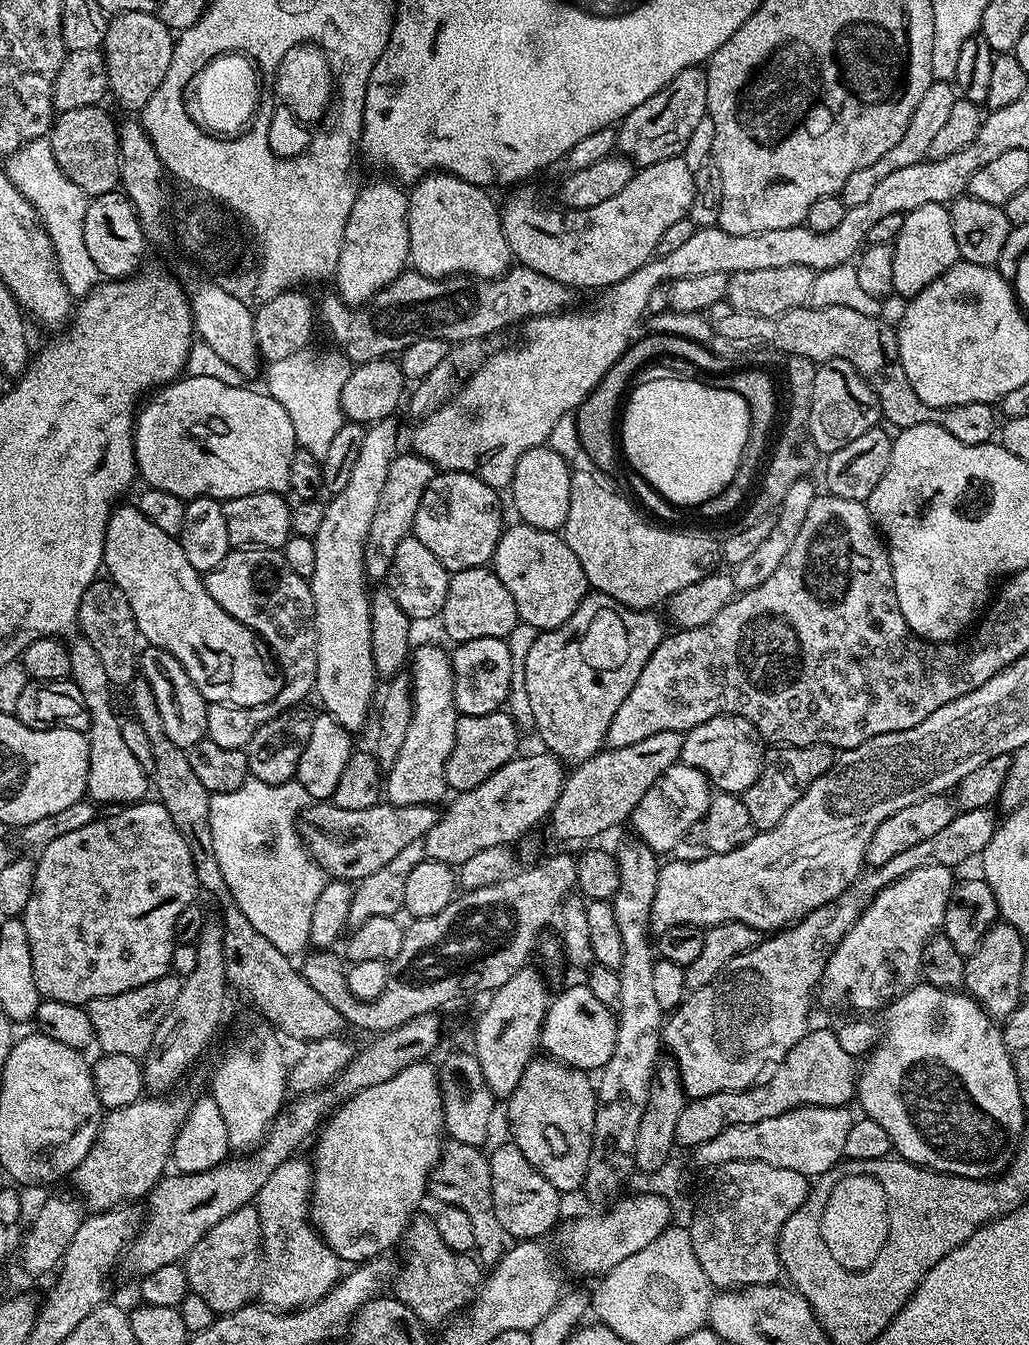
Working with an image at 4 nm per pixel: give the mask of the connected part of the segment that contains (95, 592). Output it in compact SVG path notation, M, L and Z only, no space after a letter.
M97 578L86 594L82 594L82 602L78 606L78 628L83 639L88 640L98 653L108 681L114 686L131 685L138 675L138 649L142 637L134 622L134 610L130 610L130 602L126 602L126 594L118 590L113 580Z

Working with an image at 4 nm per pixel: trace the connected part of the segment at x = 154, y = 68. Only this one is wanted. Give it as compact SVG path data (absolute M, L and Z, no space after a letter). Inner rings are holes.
M125 12L109 19L102 45L104 68L108 72L108 92L122 107L132 111L129 113L139 113L140 109L146 106L146 102L150 102L150 94L154 94L154 90L162 86L166 70L170 70L173 43L174 32L161 22L156 12Z

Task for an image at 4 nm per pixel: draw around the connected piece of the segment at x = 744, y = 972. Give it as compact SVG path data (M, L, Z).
M979 808L969 812L957 811L950 826L945 826L940 833L901 850L881 868L872 868L857 876L856 881L837 900L831 900L829 904L815 908L791 926L761 939L749 952L734 957L715 978L706 982L706 986L691 989L679 1008L665 1019L662 1033L663 1047L667 1055L669 1052L673 1056L669 1057L680 1071L685 1097L688 1100L697 1100L719 1092L739 1092L742 1088L753 1087L769 1069L782 1063L786 1054L790 1054L790 1050L794 1050L794 1046L804 1037L805 1032L809 1031L808 1011L812 1008L812 1000L814 1004L820 978L832 949L852 929L857 918L867 910L868 903L886 886L910 874L910 870L922 870L922 866L946 866L956 870L959 869L959 864L966 863L971 856L972 859L979 857L980 853L986 850L990 838L994 838L997 825L998 816L992 808Z

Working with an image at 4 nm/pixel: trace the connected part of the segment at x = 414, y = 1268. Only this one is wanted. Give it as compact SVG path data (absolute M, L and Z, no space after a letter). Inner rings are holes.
M424 1215L413 1218L404 1231L404 1265L396 1276L394 1296L407 1308L414 1310L416 1317L425 1326L443 1325L457 1314L463 1313L476 1299L482 1283L482 1268L475 1255L450 1250L438 1234L435 1219L431 1215Z

